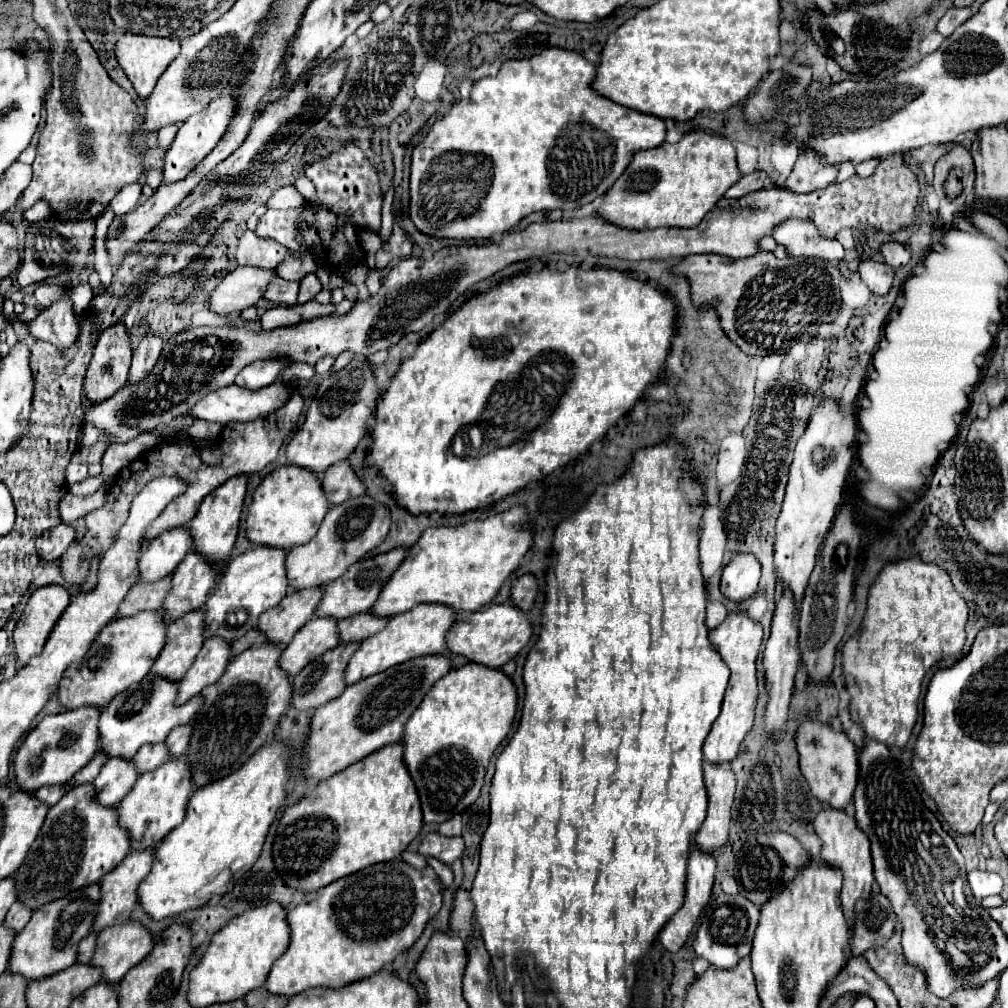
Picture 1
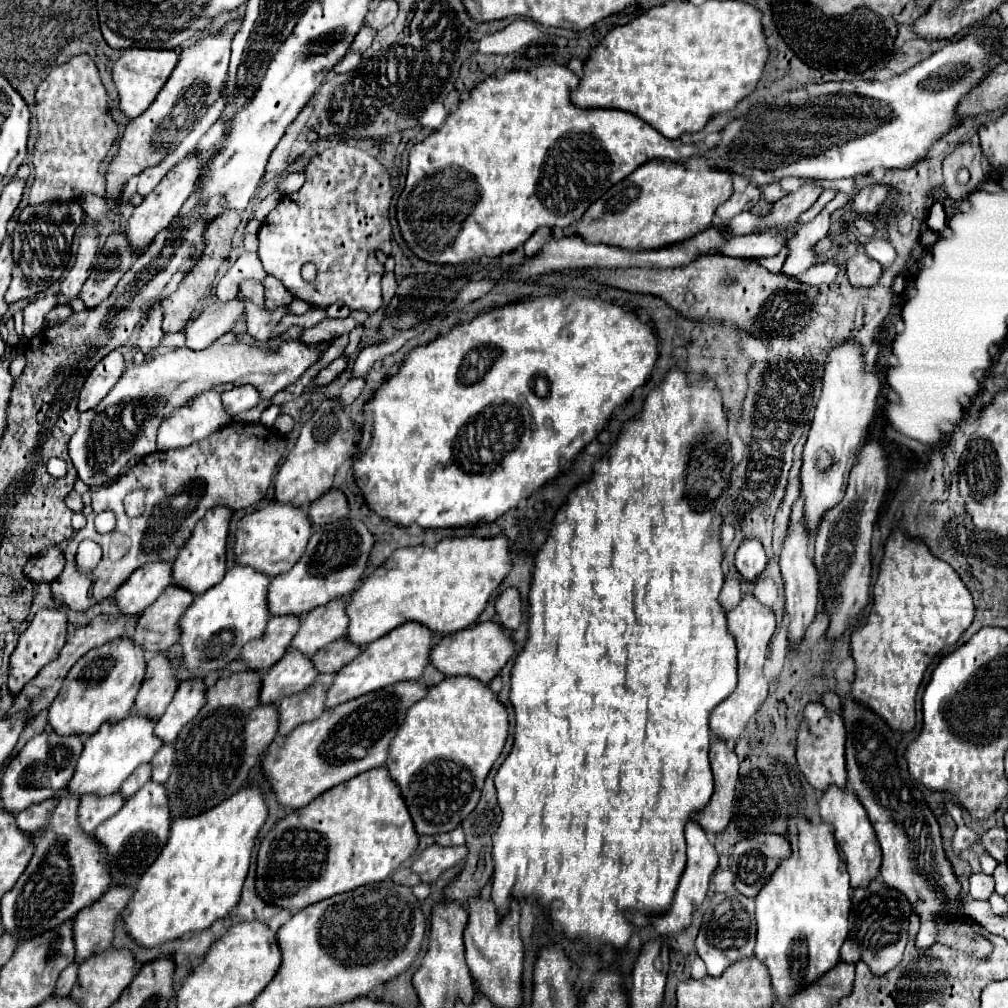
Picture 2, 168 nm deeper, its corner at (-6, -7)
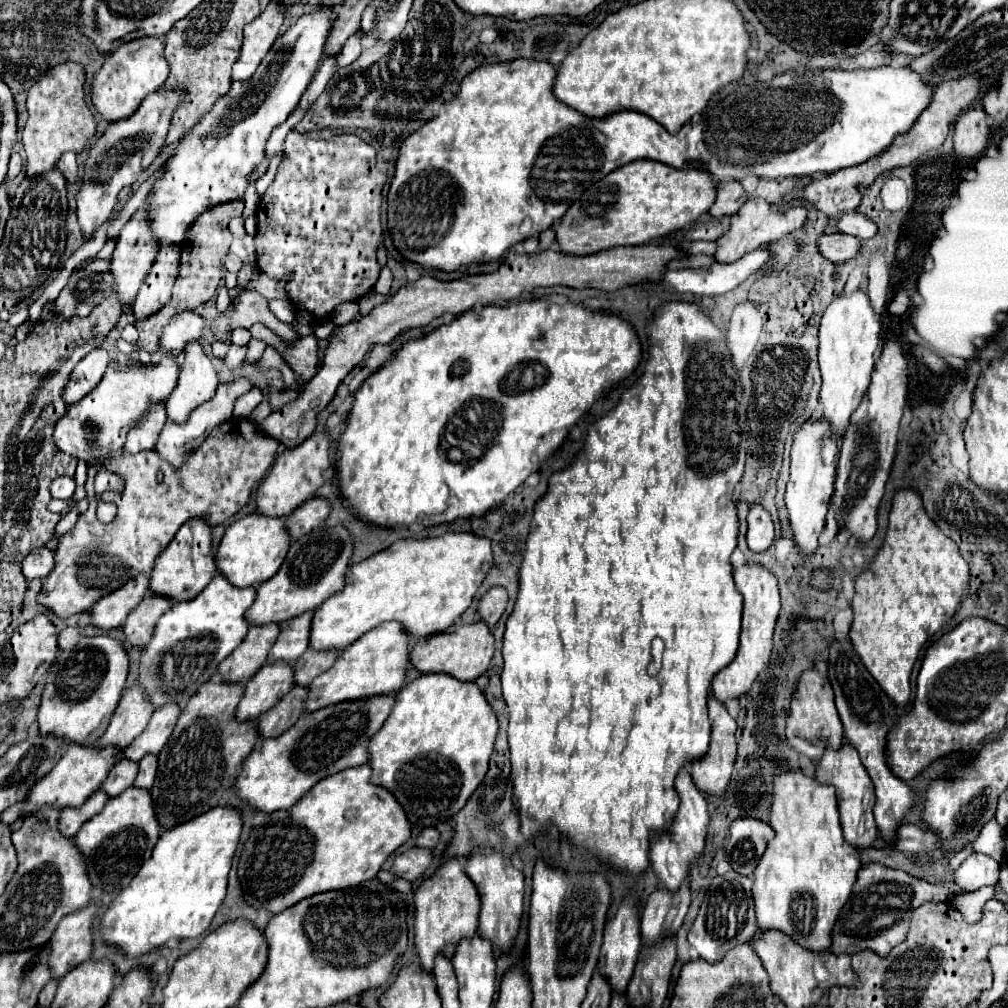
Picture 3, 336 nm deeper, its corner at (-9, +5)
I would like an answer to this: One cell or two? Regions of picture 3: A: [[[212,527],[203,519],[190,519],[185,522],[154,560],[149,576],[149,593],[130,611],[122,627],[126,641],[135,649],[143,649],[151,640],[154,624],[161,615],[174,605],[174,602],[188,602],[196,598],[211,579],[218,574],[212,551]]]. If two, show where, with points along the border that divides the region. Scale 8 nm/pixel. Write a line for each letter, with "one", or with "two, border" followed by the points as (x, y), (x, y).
A: two, border (149, 593), (158, 594), (173, 602)

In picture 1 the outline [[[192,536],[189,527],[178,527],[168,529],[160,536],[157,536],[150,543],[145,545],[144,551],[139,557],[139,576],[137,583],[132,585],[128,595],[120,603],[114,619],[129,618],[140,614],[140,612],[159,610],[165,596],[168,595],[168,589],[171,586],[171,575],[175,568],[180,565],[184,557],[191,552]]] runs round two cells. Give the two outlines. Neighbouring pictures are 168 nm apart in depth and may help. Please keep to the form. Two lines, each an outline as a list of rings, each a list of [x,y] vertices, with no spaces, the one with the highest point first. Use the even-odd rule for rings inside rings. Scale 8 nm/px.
[[[189,527],[172,528],[161,533],[140,553],[137,583],[152,584],[172,575],[191,549]]]
[[[171,575],[152,584],[135,583],[120,603],[113,621],[136,616],[140,612],[159,610],[170,586]]]

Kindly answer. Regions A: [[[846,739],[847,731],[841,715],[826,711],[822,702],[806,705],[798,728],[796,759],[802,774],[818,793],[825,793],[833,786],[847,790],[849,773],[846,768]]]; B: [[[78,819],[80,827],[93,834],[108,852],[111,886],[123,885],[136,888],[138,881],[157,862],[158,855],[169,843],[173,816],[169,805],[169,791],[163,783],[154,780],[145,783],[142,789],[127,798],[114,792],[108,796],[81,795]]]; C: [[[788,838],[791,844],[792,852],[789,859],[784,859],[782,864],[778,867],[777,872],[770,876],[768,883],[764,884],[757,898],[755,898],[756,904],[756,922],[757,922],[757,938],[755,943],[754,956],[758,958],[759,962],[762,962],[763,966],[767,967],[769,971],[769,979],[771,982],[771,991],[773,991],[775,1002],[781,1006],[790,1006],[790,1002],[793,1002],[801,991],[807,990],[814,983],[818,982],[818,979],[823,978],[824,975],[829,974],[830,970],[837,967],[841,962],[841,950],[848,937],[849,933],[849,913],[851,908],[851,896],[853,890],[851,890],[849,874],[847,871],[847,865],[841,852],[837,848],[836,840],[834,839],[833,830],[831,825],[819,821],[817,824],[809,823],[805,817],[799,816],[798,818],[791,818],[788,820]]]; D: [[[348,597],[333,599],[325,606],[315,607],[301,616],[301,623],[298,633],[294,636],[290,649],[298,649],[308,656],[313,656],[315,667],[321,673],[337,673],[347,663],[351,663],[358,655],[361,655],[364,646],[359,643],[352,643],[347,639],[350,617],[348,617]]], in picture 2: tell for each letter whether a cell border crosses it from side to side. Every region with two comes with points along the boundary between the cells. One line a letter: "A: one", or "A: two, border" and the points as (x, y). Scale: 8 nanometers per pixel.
A: one
B: two, border (127, 798), (123, 805), (102, 822), (93, 833)
C: one
D: two, border (346, 636), (335, 638), (319, 649), (313, 656)

